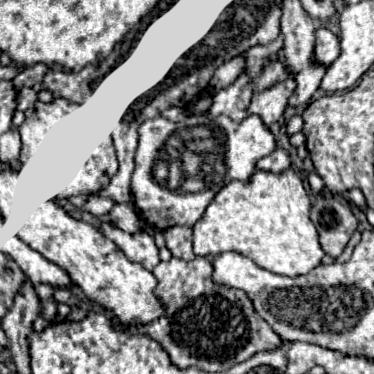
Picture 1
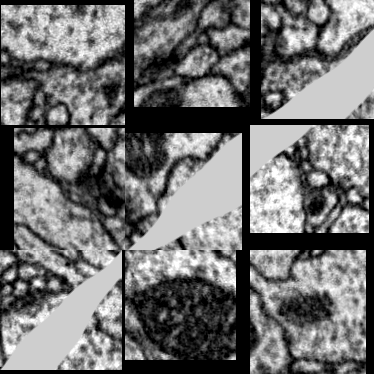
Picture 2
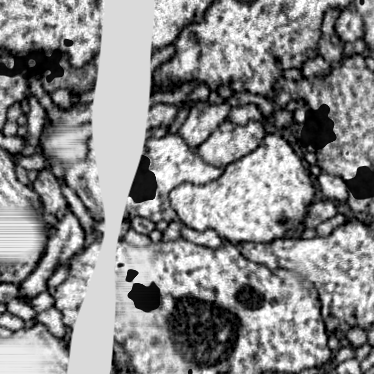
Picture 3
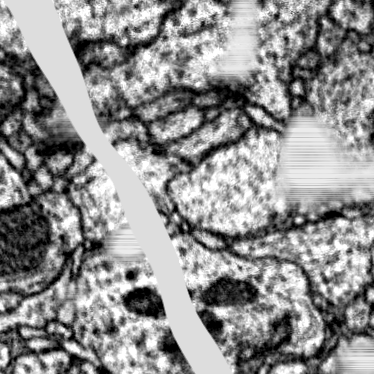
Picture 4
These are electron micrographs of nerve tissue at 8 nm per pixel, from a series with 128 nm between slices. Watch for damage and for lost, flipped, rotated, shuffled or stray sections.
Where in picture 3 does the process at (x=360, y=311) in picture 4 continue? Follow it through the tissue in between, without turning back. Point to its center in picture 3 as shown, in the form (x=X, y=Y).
(x=357, y=337)

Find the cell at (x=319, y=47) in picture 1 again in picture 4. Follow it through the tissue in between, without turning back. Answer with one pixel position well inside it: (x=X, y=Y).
(x=363, y=17)

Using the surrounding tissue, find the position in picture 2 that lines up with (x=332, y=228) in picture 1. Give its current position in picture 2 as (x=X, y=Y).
(x=322, y=208)

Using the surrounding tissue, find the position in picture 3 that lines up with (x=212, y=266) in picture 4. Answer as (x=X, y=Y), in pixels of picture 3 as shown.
(x=212, y=269)

